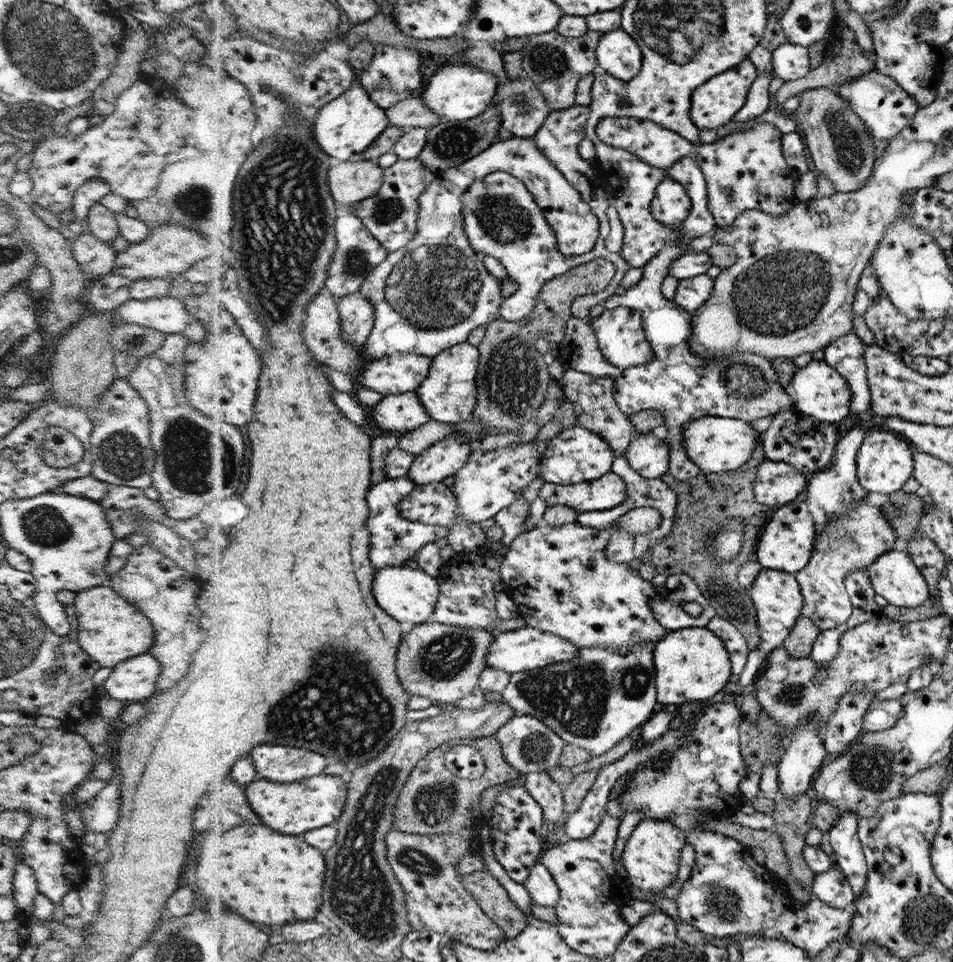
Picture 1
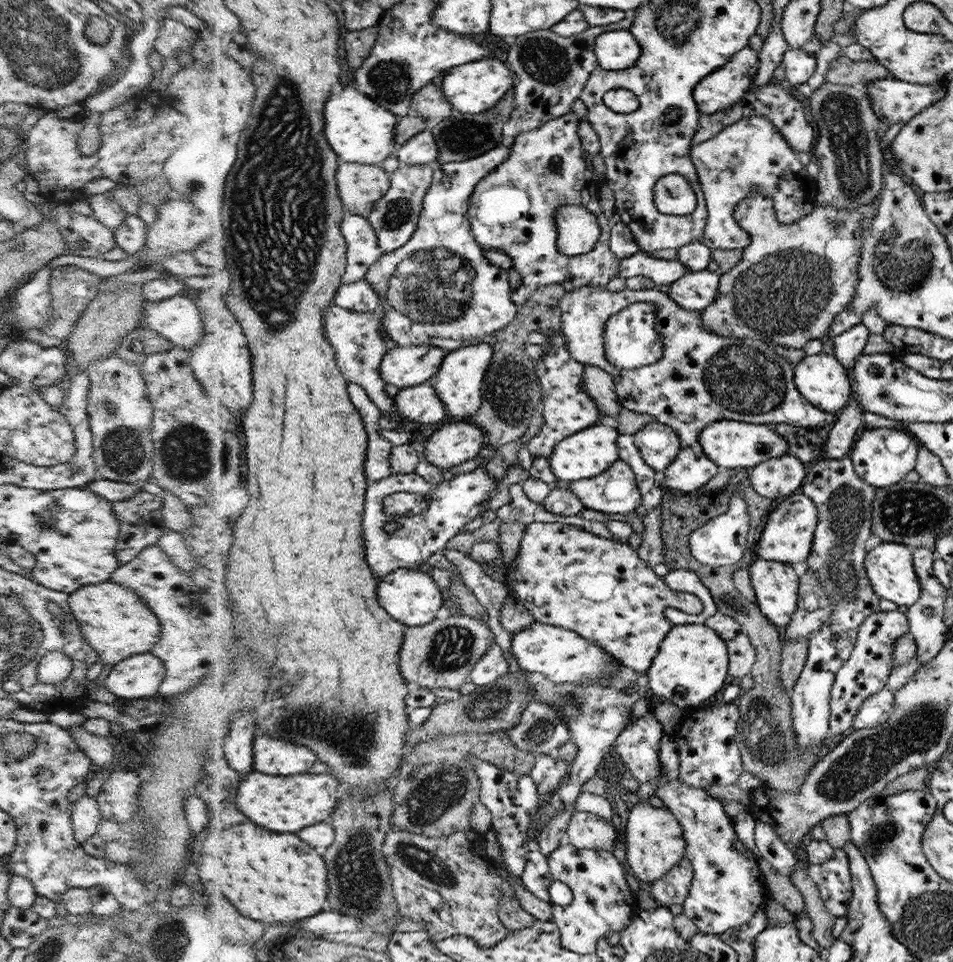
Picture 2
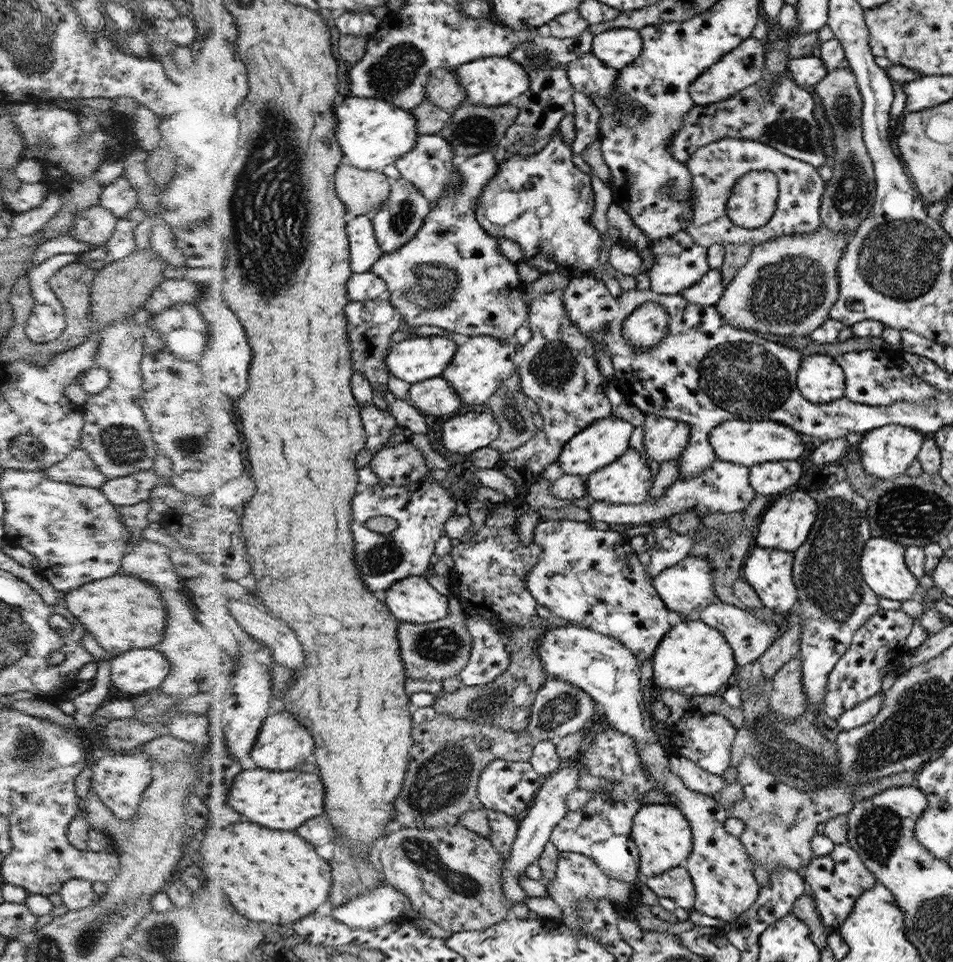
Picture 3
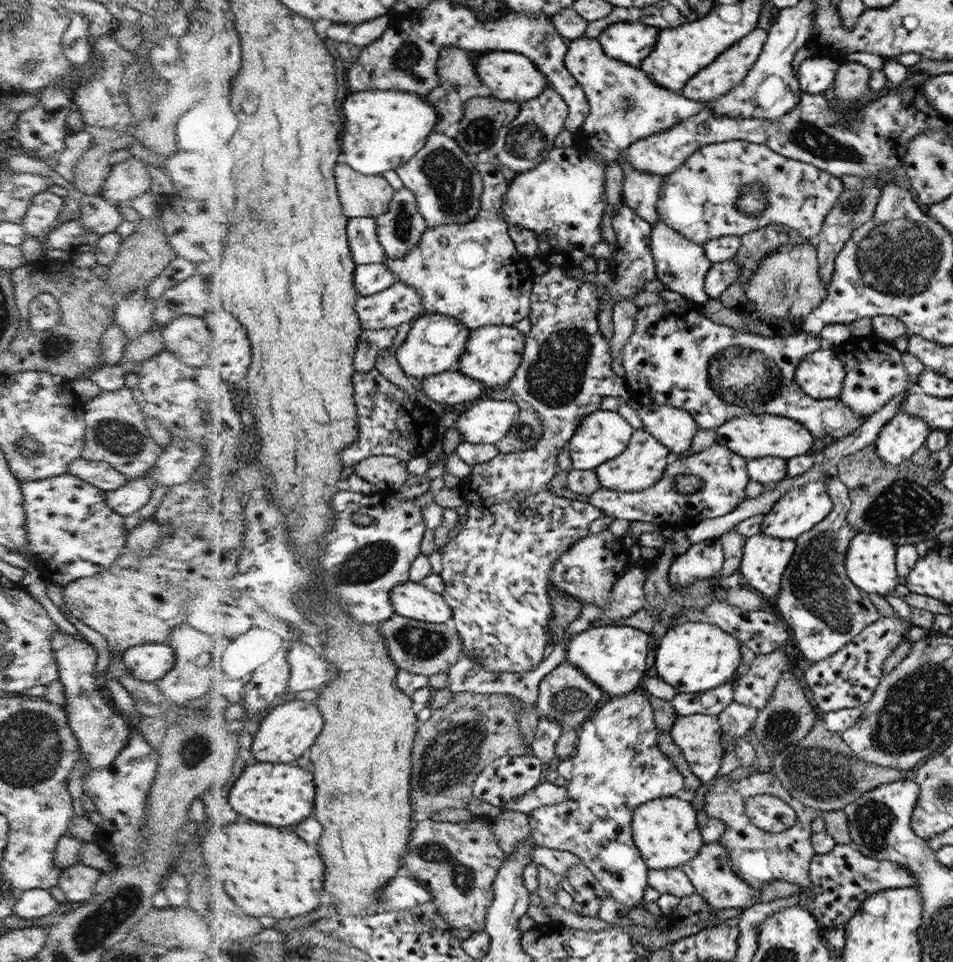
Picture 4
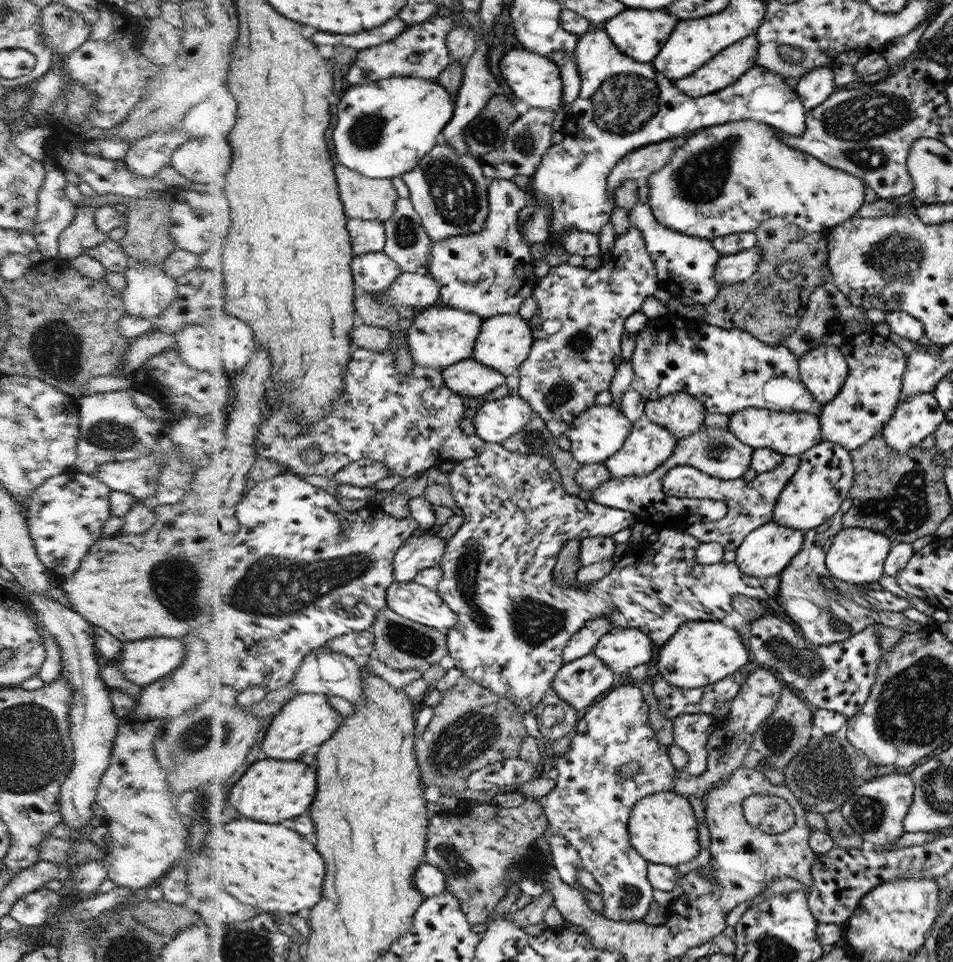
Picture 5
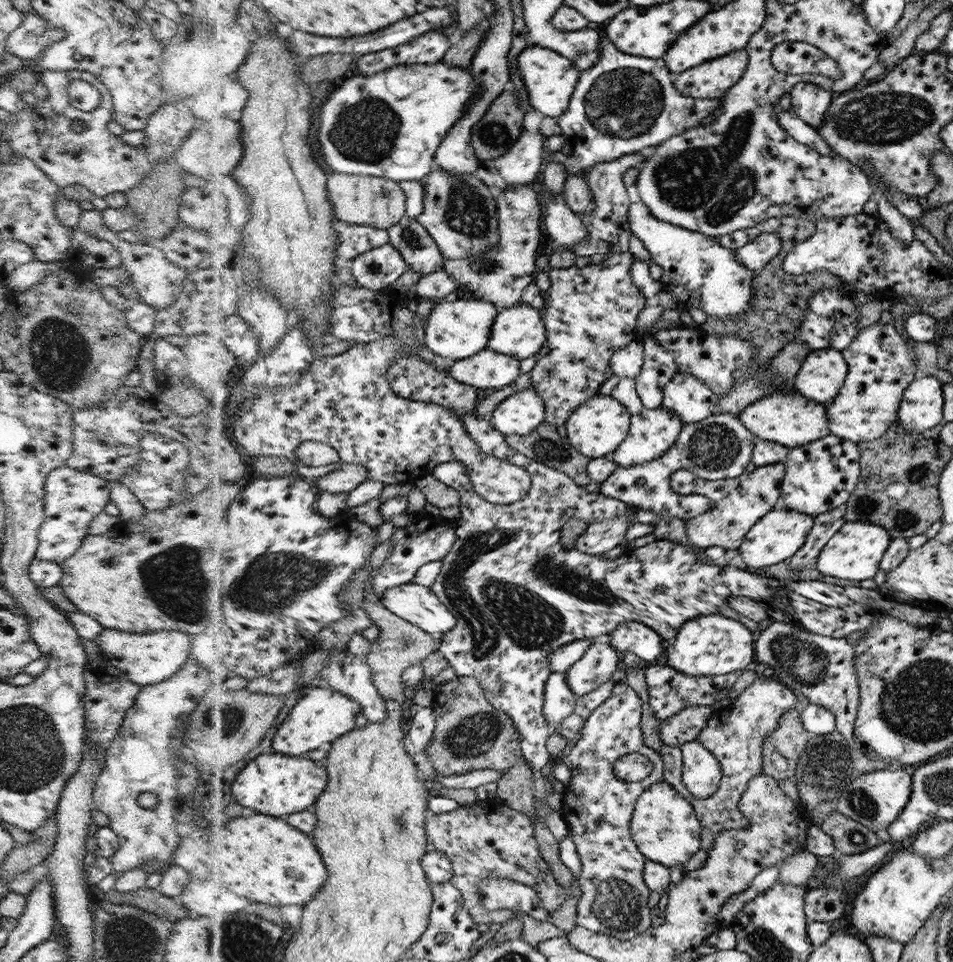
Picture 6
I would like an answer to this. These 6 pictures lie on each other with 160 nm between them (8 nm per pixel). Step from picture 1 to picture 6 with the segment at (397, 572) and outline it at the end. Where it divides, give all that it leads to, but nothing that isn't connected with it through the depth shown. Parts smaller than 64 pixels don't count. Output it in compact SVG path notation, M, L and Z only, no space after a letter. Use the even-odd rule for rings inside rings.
M411 583L387 592L382 599L386 607L434 636L442 637L459 626L458 616L432 587Z

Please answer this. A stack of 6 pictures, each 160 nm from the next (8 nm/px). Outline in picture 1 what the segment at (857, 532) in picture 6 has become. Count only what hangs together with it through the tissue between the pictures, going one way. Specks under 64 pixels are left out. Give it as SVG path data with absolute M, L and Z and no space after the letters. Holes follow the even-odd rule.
M890 549L888 553L876 559L876 563L872 563L865 570L865 574L870 577L875 594L884 597L892 606L906 610L917 609L927 604L928 598L931 597L927 580L924 579L922 572L916 567L914 560L908 555L907 551Z

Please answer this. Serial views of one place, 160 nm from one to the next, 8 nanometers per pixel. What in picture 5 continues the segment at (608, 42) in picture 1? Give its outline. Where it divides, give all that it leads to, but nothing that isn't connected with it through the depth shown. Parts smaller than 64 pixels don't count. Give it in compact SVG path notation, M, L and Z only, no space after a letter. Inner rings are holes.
M630 8L623 13L617 14L610 21L604 22L604 30L613 39L615 45L619 47L624 54L640 62L651 62L658 56L659 52L666 45L668 37L674 32L678 24L677 16L671 14L670 10L654 9L644 10L642 8Z

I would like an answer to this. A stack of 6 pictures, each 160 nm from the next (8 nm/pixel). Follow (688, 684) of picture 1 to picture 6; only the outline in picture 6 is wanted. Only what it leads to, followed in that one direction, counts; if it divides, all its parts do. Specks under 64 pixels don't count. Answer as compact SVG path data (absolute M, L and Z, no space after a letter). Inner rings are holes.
M709 614L689 621L679 632L679 635L670 641L664 661L668 666L683 671L692 676L718 676L734 671L742 671L746 664L754 660L752 646L752 632L746 630L740 622Z

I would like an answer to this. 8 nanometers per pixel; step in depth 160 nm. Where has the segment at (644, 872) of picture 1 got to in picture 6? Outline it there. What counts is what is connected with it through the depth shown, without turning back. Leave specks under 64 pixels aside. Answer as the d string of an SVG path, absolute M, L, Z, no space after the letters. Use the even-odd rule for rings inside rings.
M666 781L656 782L647 788L640 796L640 806L635 806L636 822L632 822L632 830L636 830L636 842L640 842L640 851L654 862L667 867L684 865L698 850L700 850L700 832L703 827L696 818L695 809Z

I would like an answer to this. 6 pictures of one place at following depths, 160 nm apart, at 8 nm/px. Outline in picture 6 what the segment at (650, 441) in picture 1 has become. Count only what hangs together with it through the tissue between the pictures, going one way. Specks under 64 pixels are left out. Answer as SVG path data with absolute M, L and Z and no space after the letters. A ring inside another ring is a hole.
M683 368L664 386L661 407L679 415L685 424L694 424L717 412L720 399L711 388Z

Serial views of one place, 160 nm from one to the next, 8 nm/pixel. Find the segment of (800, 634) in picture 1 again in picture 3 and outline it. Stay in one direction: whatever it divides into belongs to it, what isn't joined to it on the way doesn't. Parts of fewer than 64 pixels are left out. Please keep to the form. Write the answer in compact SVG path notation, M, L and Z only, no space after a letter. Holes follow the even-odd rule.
M799 656L788 661L770 680L773 690L768 704L781 721L795 721L806 713L806 690L803 676L800 676Z

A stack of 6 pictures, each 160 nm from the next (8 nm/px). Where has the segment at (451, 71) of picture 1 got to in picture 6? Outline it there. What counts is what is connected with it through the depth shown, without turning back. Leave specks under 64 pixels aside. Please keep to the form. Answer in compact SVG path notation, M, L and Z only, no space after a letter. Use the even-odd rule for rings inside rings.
M530 45L518 54L517 62L534 109L543 117L558 118L567 113L580 77L583 76L582 70L579 70L570 58L558 51Z

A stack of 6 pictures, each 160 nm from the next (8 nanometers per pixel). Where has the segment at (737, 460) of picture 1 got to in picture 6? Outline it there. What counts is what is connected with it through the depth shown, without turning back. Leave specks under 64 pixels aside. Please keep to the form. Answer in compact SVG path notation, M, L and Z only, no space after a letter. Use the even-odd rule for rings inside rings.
M798 392L768 394L744 408L738 415L744 428L754 434L758 440L778 442L790 450L831 434L826 404L806 398Z

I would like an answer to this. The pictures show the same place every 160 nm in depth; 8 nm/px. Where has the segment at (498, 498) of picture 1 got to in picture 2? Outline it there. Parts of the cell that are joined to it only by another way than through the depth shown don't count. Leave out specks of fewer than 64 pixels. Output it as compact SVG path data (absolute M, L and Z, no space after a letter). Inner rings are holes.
M476 467L471 472L459 474L454 479L444 481L442 484L432 484L418 472L405 475L394 474L390 478L371 482L367 494L367 509L365 512L365 537L367 538L368 562L371 564L371 568L377 578L382 579L400 569L421 570L428 568L428 560L430 560L430 557L434 556L436 552L440 552L440 550L444 551L446 544L448 544L454 536L458 536L458 534L464 531L464 526L466 526L468 522L472 522L476 516L480 516L480 514L486 510L486 506L488 506L494 494L496 494L496 488L498 488L500 481L500 479L494 479L494 477L486 471L485 467ZM396 493L425 494L427 497L433 498L433 503L426 512L418 516L388 514L384 502L386 502L389 496ZM389 522L398 522L401 527L396 531L388 531L386 530L386 526L388 526Z

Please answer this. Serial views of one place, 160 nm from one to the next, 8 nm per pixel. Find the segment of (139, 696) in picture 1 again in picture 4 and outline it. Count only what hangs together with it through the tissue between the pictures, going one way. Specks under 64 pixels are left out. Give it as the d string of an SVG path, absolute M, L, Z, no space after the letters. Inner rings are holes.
M144 643L123 652L123 663L134 678L154 683L174 666L175 654L169 643Z

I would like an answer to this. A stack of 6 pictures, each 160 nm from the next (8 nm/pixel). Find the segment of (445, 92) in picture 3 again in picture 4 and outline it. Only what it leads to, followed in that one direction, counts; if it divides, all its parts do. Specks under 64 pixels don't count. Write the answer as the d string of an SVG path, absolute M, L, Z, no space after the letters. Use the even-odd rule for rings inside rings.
M447 46L441 54L438 72L442 80L454 87L469 86L477 91L481 86L478 72L475 71L474 54L462 50L459 46Z

